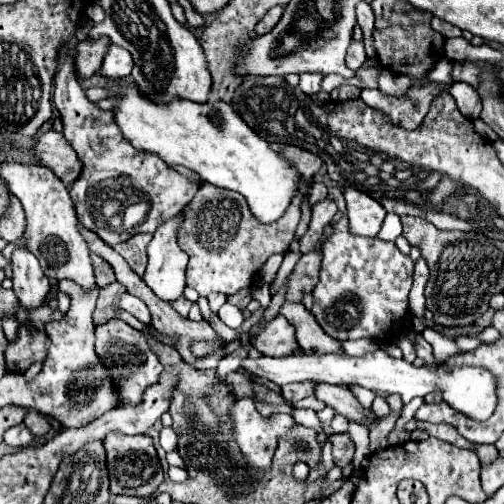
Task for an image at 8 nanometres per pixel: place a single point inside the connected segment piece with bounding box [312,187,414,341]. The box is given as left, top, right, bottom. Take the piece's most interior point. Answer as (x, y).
(364, 283)

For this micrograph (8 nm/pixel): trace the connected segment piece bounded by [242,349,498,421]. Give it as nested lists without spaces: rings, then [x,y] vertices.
[[[382,349],[376,353],[364,355],[364,357],[348,357],[348,355],[304,355],[304,357],[260,357],[260,359],[244,359],[242,369],[254,377],[268,379],[276,385],[288,385],[288,383],[300,383],[300,381],[322,381],[322,383],[334,383],[334,385],[350,385],[358,383],[360,387],[366,387],[370,391],[378,393],[398,393],[402,397],[403,404],[409,403],[414,397],[424,397],[430,391],[440,391],[444,401],[458,413],[474,419],[474,421],[486,421],[498,403],[496,397],[496,377],[482,369],[482,367],[446,367],[442,363],[436,365],[422,365],[416,367],[412,363],[406,363],[402,359],[388,357]]]

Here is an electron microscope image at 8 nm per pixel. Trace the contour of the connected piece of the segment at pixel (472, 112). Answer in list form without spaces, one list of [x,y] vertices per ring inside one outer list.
[[[454,83],[450,89],[450,95],[454,97],[456,101],[456,107],[460,109],[460,113],[468,119],[476,119],[480,115],[480,109],[482,109],[482,103],[476,95],[476,91],[470,89],[470,85],[464,85],[464,83]]]

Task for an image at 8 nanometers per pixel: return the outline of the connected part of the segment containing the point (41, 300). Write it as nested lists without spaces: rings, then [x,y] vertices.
[[[16,249],[12,253],[12,281],[14,293],[24,309],[36,309],[46,303],[46,293],[50,293],[50,281],[42,273],[38,259],[28,249]]]

